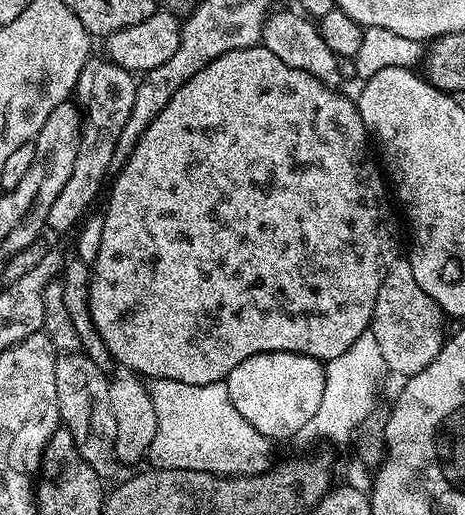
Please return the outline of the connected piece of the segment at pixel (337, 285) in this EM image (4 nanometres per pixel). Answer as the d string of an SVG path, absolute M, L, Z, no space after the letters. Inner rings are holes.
M262 44L252 45L249 49L226 51L226 55L218 55L218 59L214 59L206 67L202 67L202 71L198 71L198 75L194 75L194 79L182 83L182 87L178 87L178 91L174 91L174 99L170 99L170 103L166 103L166 107L162 107L162 111L158 111L154 123L150 123L150 127L146 127L146 131L142 131L130 159L126 159L126 163L115 174L116 182L113 183L112 190L108 193L108 210L103 210L102 213L104 218L102 247L98 247L98 255L90 262L88 301L90 319L93 320L98 335L106 343L113 362L117 366L125 365L128 368L125 370L144 379L157 381L174 379L178 383L205 385L215 381L224 381L231 377L234 367L238 367L238 363L248 361L250 355L258 355L259 353L297 353L298 355L306 355L313 361L327 363L338 359L338 355L342 355L342 351L346 351L346 347L350 347L350 343L354 343L354 339L358 339L358 335L369 332L372 312L374 311L374 299L378 299L378 287L382 287L382 279L386 275L386 271L398 257L398 253L396 253L396 221L392 218L393 202L390 200L390 193L386 188L381 166L377 164L374 157L374 162L372 162L372 157L368 154L368 145L370 149L368 128L362 123L362 115L356 110L355 100L351 96L349 98L343 97L340 93L342 92L324 85L307 71L295 70L286 66L281 59L278 59L277 55L268 51L267 47Z

